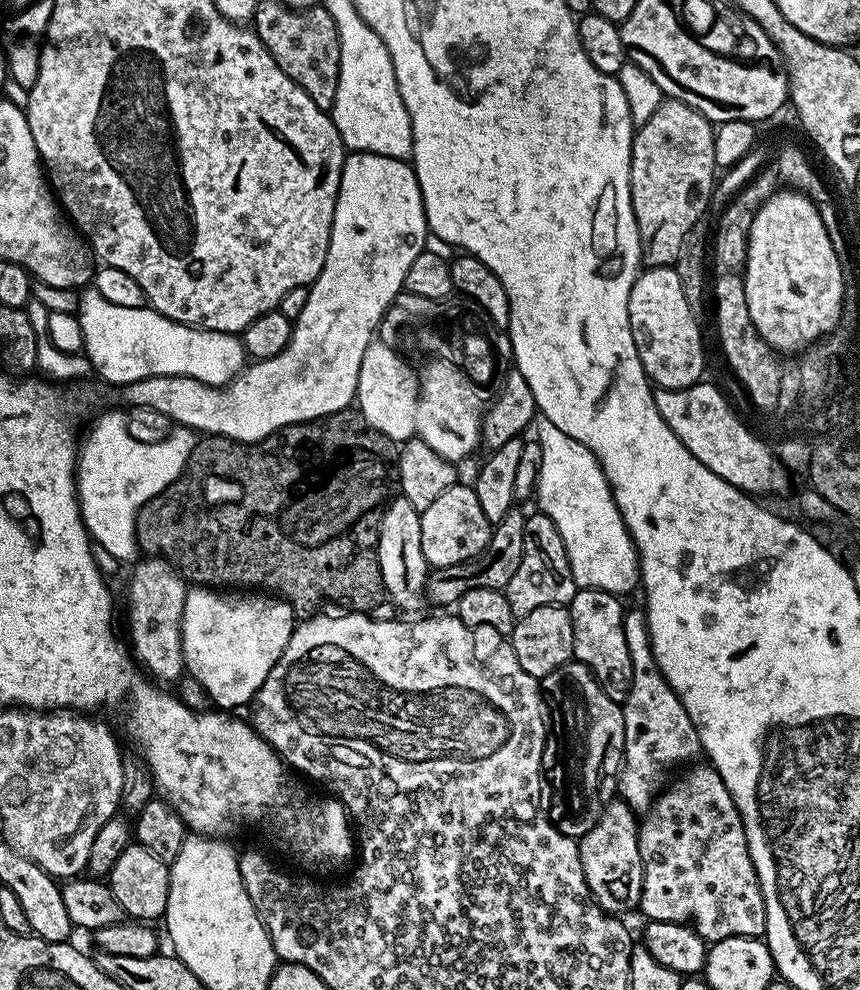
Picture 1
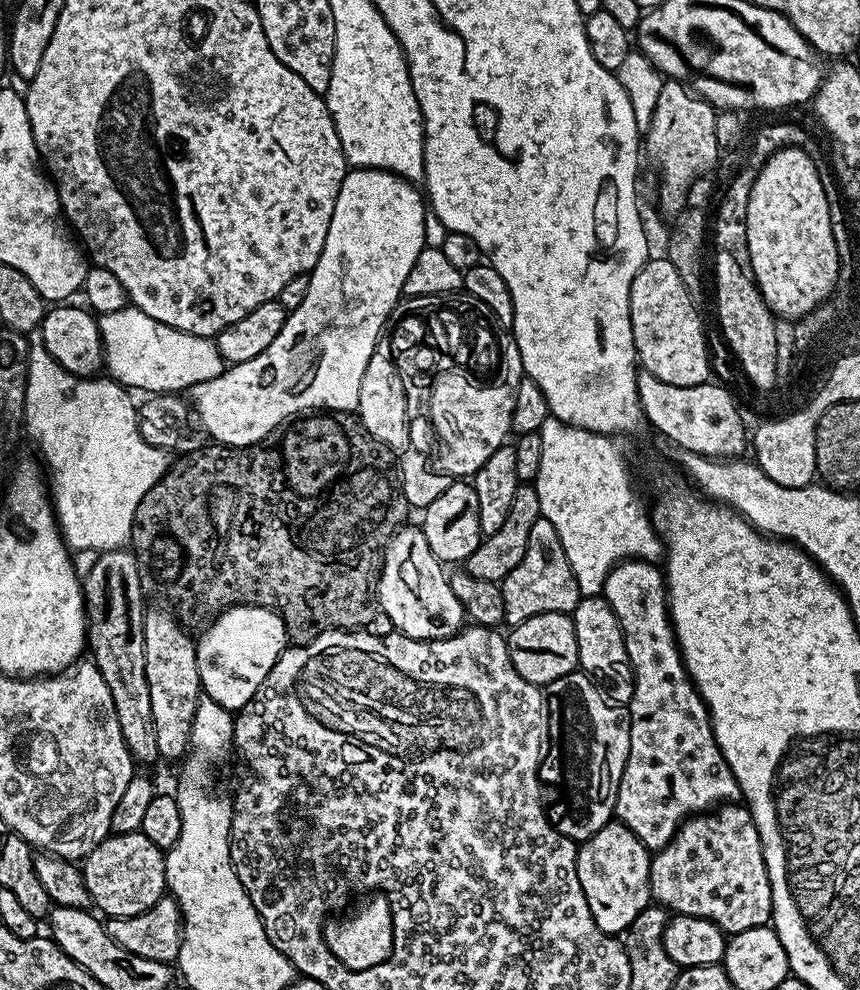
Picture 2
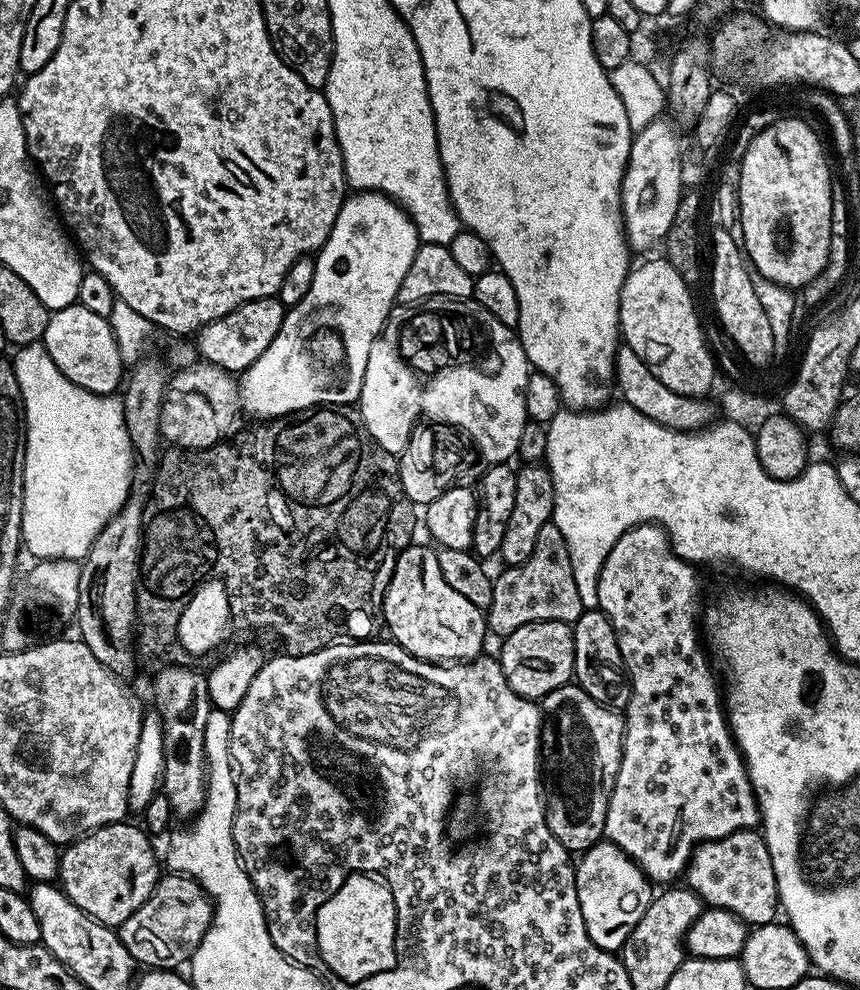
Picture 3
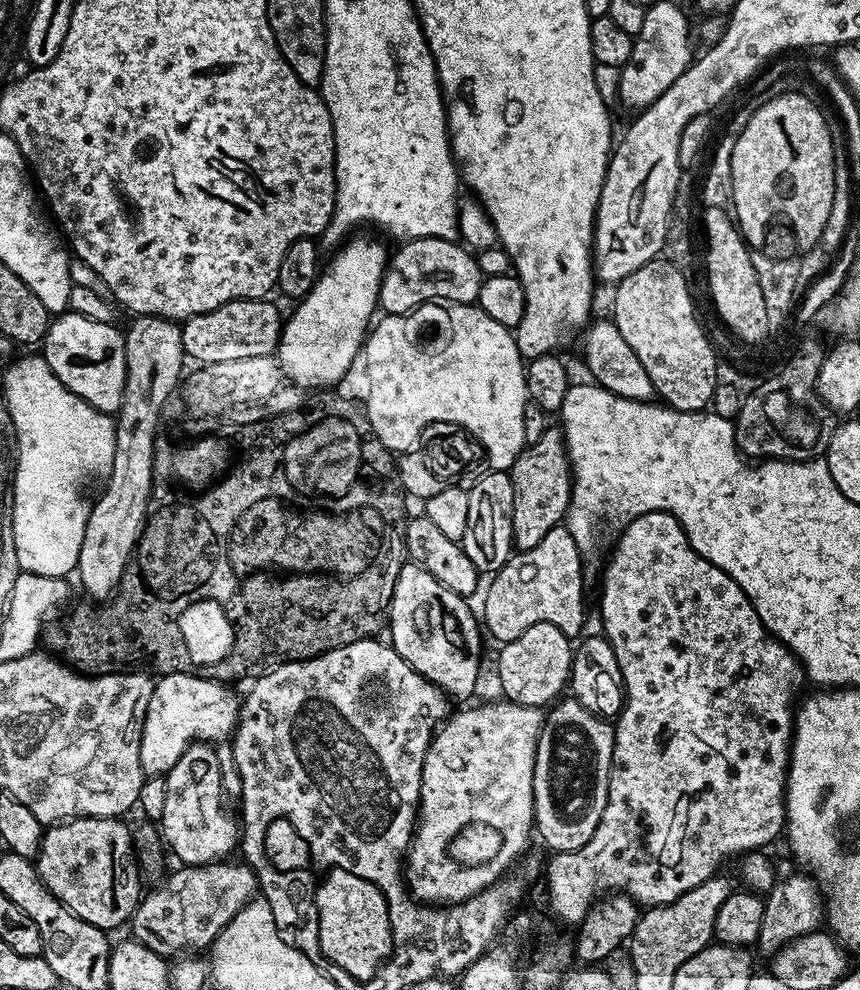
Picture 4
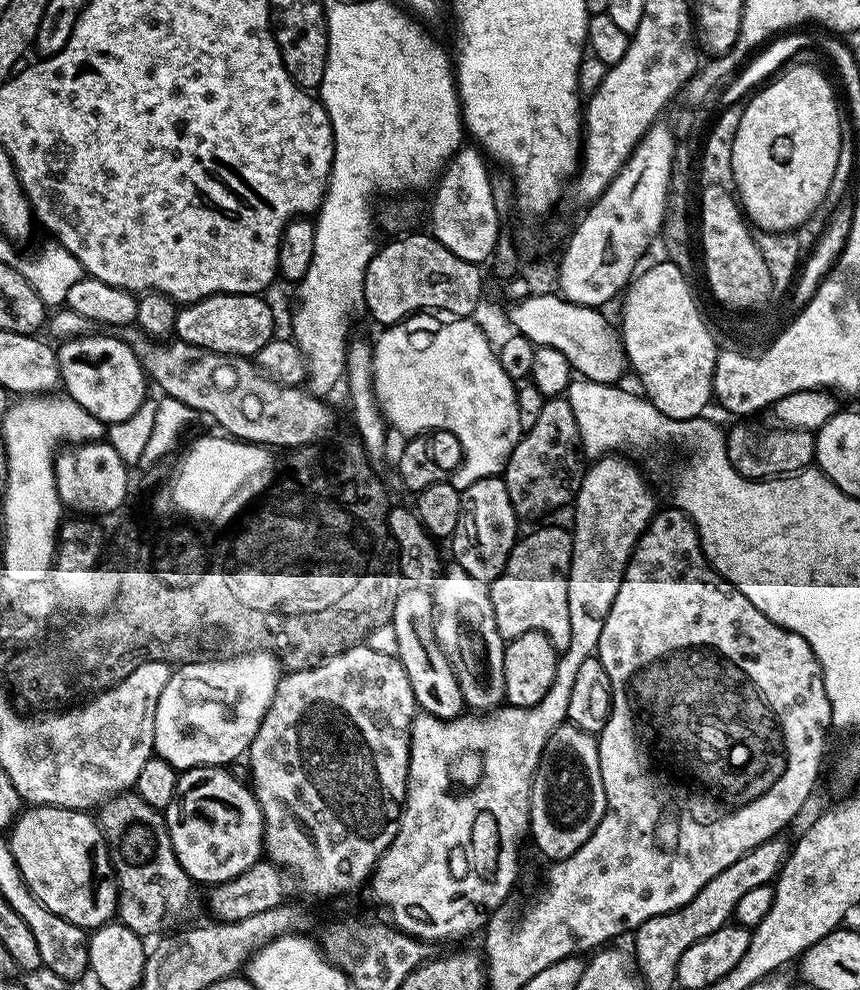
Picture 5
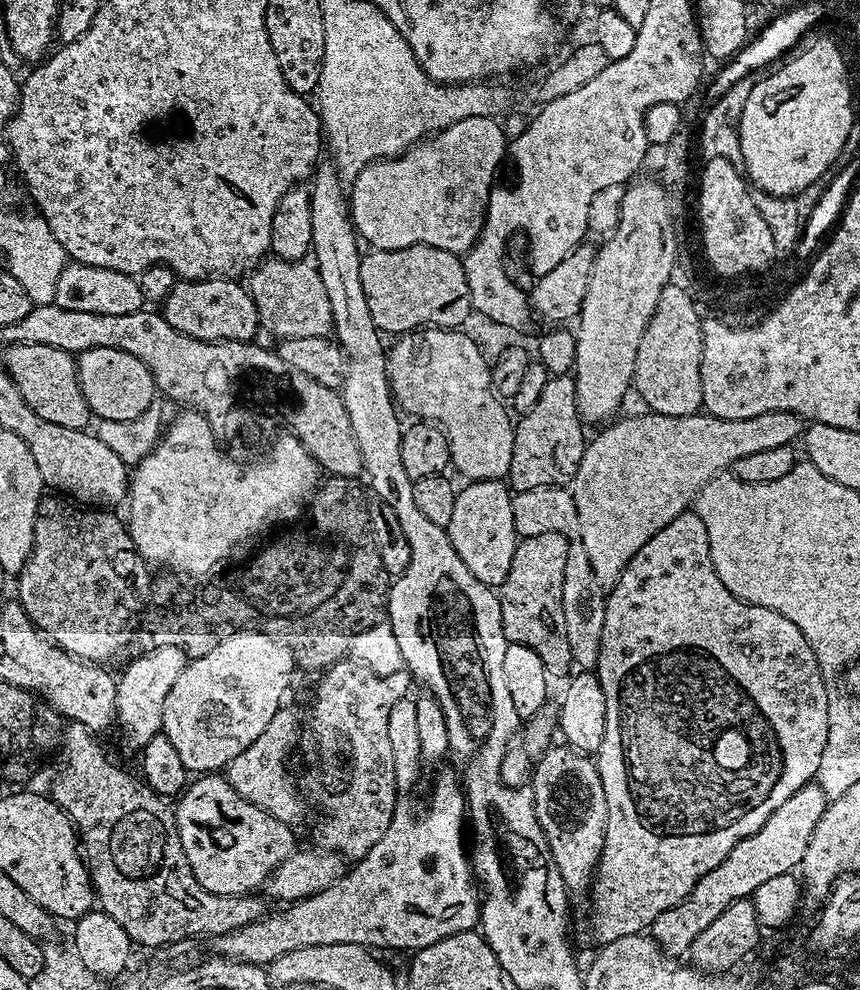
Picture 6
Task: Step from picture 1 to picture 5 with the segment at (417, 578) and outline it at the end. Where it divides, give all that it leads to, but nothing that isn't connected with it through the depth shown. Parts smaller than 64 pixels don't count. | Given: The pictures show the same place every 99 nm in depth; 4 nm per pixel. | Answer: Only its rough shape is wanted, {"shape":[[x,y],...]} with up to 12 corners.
{"shape":[[401,591],[390,621],[417,709],[466,705],[436,641],[431,591]]}

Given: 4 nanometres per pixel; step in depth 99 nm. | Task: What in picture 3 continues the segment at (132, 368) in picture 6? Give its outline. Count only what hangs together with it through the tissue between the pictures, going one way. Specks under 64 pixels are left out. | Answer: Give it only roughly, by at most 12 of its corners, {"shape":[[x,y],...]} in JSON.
{"shape":[[78,302],[49,315],[42,343],[70,382],[99,396],[126,365],[109,317]]}

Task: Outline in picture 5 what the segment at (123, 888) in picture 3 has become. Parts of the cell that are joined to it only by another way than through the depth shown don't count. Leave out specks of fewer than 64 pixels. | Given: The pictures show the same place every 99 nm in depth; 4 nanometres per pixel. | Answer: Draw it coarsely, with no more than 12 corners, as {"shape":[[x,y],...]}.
{"shape":[[28,806],[7,833],[30,894],[95,930],[118,912],[87,811]]}

